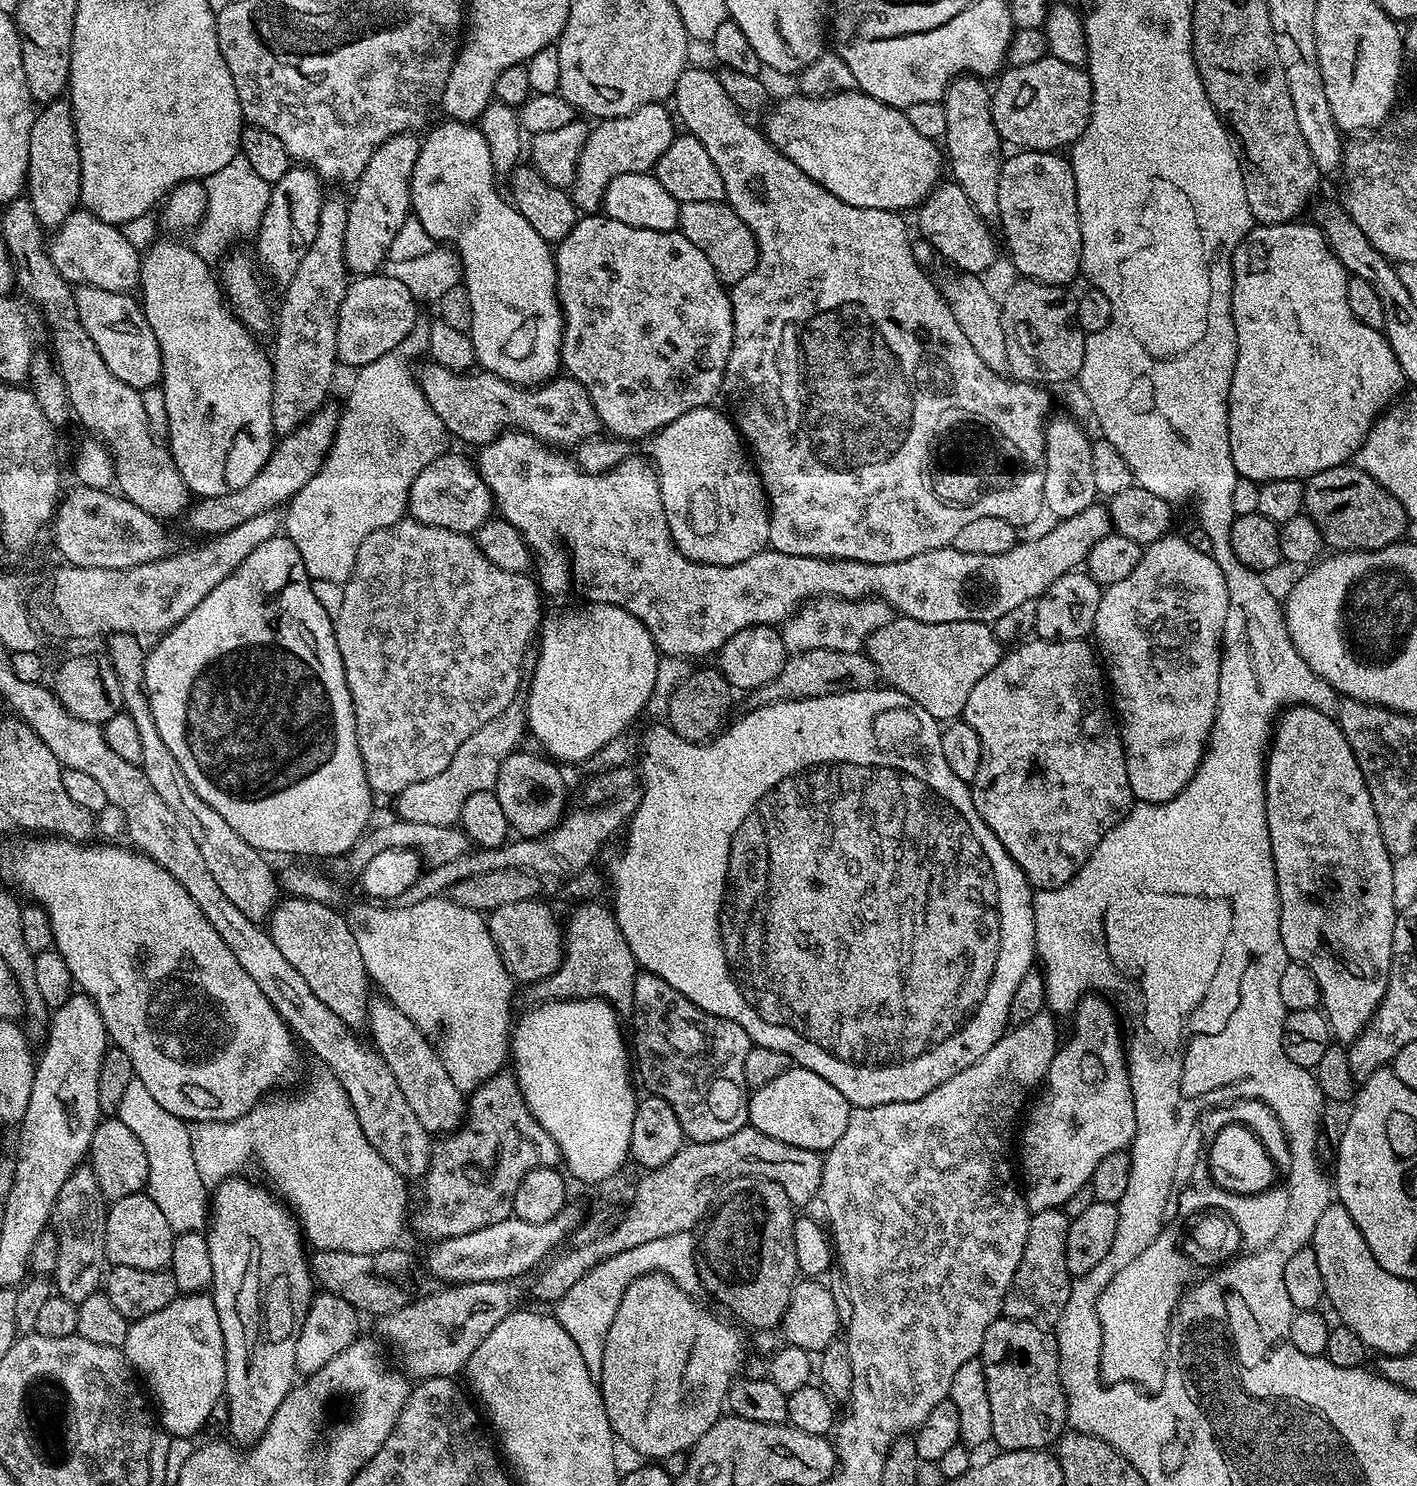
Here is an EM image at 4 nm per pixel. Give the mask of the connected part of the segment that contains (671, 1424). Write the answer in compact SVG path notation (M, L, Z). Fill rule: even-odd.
M651 1272L645 1276L639 1276L622 1294L622 1302L614 1314L614 1322L610 1322L610 1330L606 1334L606 1350L602 1350L602 1374L598 1377L600 1386L600 1397L606 1406L606 1418L610 1418L612 1431L621 1445L629 1444L636 1452L641 1452L644 1458L663 1458L670 1454L679 1452L687 1453L714 1426L714 1422L720 1419L726 1408L728 1399L728 1388L732 1385L734 1377L741 1371L746 1360L744 1352L744 1340L740 1337L741 1329L735 1323L727 1324L724 1320L719 1320L712 1312L707 1312L700 1305L701 1301L695 1296L686 1294L673 1282L671 1275L663 1272Z

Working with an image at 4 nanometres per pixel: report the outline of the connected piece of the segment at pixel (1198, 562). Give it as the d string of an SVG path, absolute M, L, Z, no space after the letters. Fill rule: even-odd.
M1169 534L1158 542L1147 545L1141 551L1138 566L1134 566L1130 578L1122 578L1122 582L1114 582L1103 589L1098 602L1098 614L1094 618L1094 644L1098 649L1099 659L1106 669L1106 680L1111 688L1110 696L1114 701L1115 715L1118 717L1118 731L1120 739L1124 742L1124 757L1128 767L1130 790L1137 801L1145 804L1170 802L1190 782L1190 778L1198 770L1200 760L1204 756L1204 749L1208 746L1208 736L1216 721L1216 707L1218 706L1218 674L1220 673L1220 654L1228 605L1226 578L1222 578L1222 570L1213 562L1211 555L1198 553L1183 535L1176 535Z

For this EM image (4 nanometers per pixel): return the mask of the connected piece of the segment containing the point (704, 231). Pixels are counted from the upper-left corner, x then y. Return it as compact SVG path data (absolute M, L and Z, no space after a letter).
M715 200L681 204L678 231L686 238L690 238L690 242L694 242L694 246L698 246L698 250L702 250L706 258L710 258L710 266L714 266L714 270L725 285L736 284L742 278L746 278L750 270L754 270L756 239L746 226L746 222L738 218L736 211L727 202Z

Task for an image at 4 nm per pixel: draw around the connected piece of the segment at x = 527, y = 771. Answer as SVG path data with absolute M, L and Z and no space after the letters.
M524 751L512 752L506 762L502 762L494 791L508 819L509 829L520 838L539 838L549 835L564 819L564 803L568 796L564 793L564 776L559 772L561 769L543 755L535 756L532 752Z

